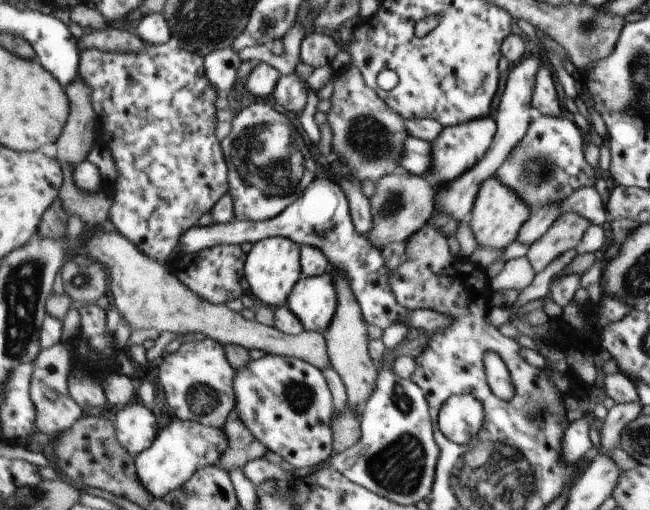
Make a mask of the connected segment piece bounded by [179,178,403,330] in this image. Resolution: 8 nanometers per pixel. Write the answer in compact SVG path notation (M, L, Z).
M331 178L315 180L297 202L275 219L265 222L234 220L208 226L196 225L183 235L179 249L185 254L199 253L215 246L241 246L245 242L254 245L270 237L286 237L301 246L311 245L323 251L331 268L339 270L339 274L345 276L349 292L353 294L366 326L373 325L383 330L394 324L399 312L403 312L390 288L391 270L384 264L385 254L375 248L365 236L360 236L353 230L347 210L347 198L341 192L339 184L335 184Z

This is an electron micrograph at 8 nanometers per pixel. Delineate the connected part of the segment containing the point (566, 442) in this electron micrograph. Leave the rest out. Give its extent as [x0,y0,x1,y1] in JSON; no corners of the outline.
[562,412,592,464]

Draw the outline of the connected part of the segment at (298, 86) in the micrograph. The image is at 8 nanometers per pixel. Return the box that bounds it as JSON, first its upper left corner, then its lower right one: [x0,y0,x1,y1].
[273,74,309,116]

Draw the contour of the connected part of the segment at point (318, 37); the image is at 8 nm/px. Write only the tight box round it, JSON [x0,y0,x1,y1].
[301,30,342,69]

